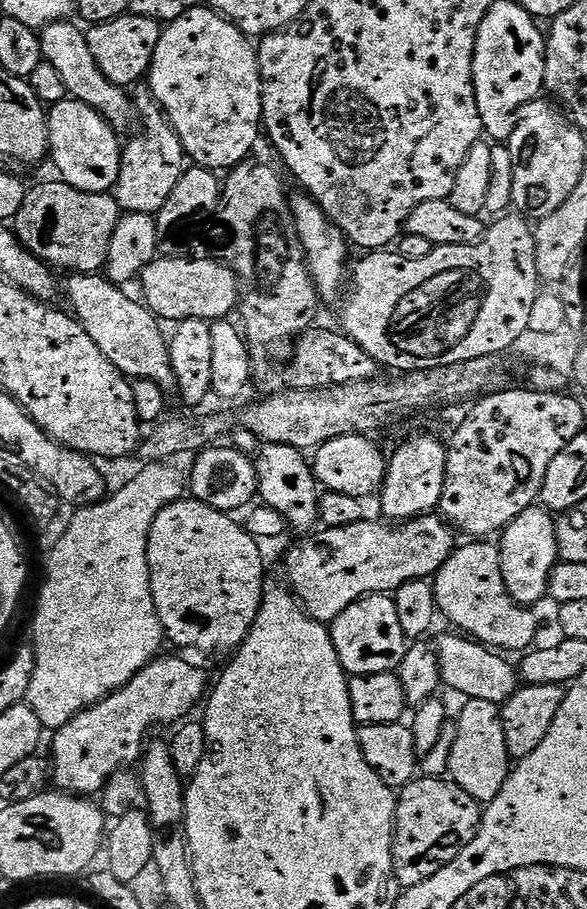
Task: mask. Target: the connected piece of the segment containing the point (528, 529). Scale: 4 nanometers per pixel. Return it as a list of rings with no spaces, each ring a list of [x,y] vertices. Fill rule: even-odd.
[[[533,506],[522,510],[514,522],[510,522],[502,533],[502,559],[504,561],[504,581],[506,590],[521,606],[536,606],[540,599],[548,596],[550,574],[560,560],[556,520],[553,513],[543,506]]]

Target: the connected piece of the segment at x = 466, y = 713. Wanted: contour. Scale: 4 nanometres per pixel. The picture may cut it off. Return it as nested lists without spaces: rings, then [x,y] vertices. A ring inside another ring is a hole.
[[[468,700],[465,705],[465,708],[460,712],[460,717],[455,717],[454,720],[456,737],[454,738],[454,750],[450,750],[448,776],[455,784],[462,786],[462,790],[466,790],[466,794],[470,794],[470,798],[474,798],[482,806],[487,806],[491,800],[498,798],[510,771],[510,757],[506,750],[506,734],[500,717],[501,705],[481,700]]]

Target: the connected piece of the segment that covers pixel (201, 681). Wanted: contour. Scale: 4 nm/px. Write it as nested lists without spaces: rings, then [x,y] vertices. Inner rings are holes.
[[[167,654],[157,656],[137,676],[130,678],[126,686],[122,686],[117,692],[112,692],[105,700],[99,700],[92,707],[85,708],[70,722],[66,722],[66,726],[55,729],[53,736],[56,737],[52,740],[52,756],[50,755],[50,776],[55,787],[59,791],[85,798],[92,798],[103,792],[115,772],[131,769],[143,757],[146,741],[153,735],[152,728],[158,727],[159,724],[175,725],[183,721],[187,717],[184,715],[200,699],[200,703],[205,699],[209,688],[210,680],[208,684],[207,674],[202,669],[195,668],[190,661]]]

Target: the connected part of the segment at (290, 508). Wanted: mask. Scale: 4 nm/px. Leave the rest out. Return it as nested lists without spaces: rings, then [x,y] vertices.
[[[264,444],[255,457],[258,477],[258,496],[263,507],[278,510],[285,525],[300,534],[312,534],[320,524],[321,489],[318,487],[316,474],[312,470],[309,457],[299,448],[281,444]]]

